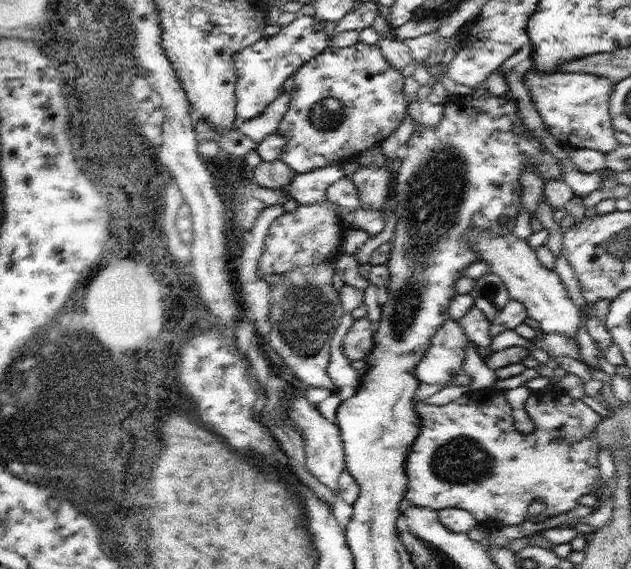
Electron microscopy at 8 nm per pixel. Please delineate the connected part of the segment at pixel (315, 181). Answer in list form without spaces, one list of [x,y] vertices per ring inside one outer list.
[[[330,164],[312,168],[310,172],[298,172],[290,182],[290,196],[298,204],[314,204],[326,200],[326,188],[344,178],[342,164]]]

